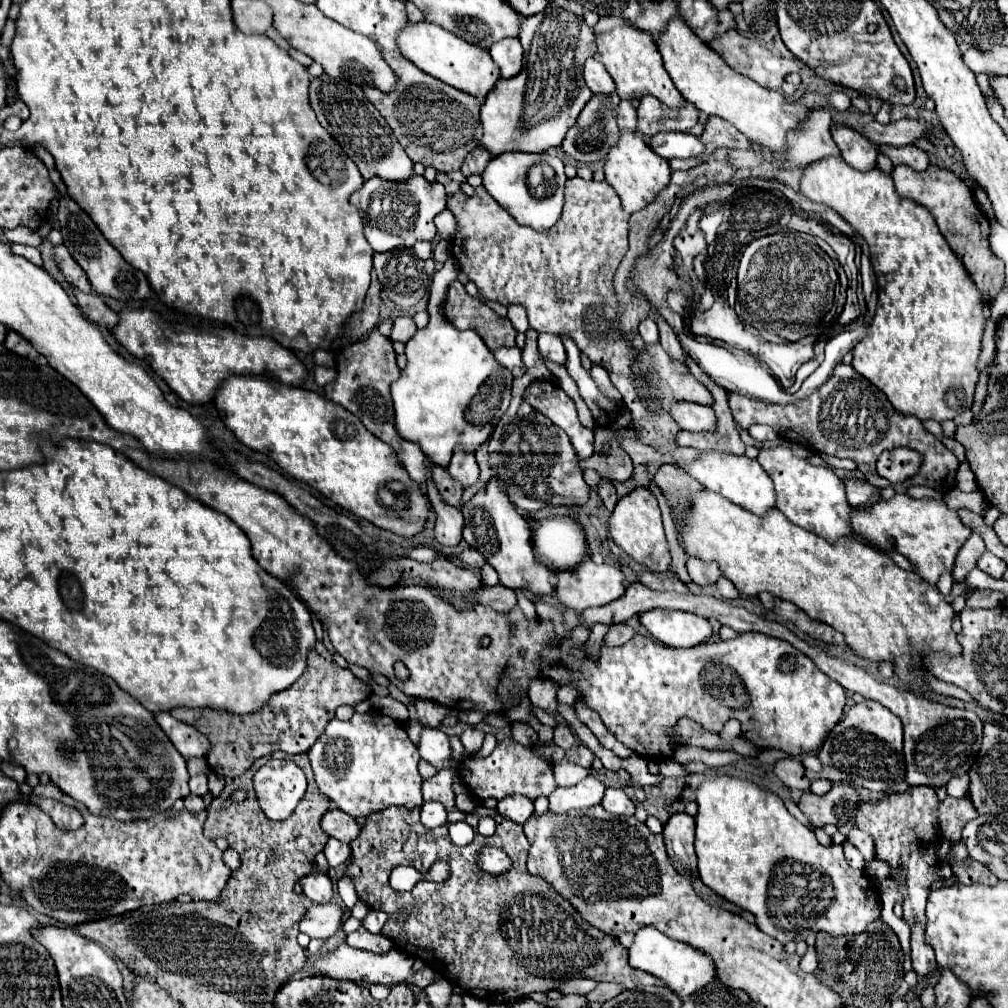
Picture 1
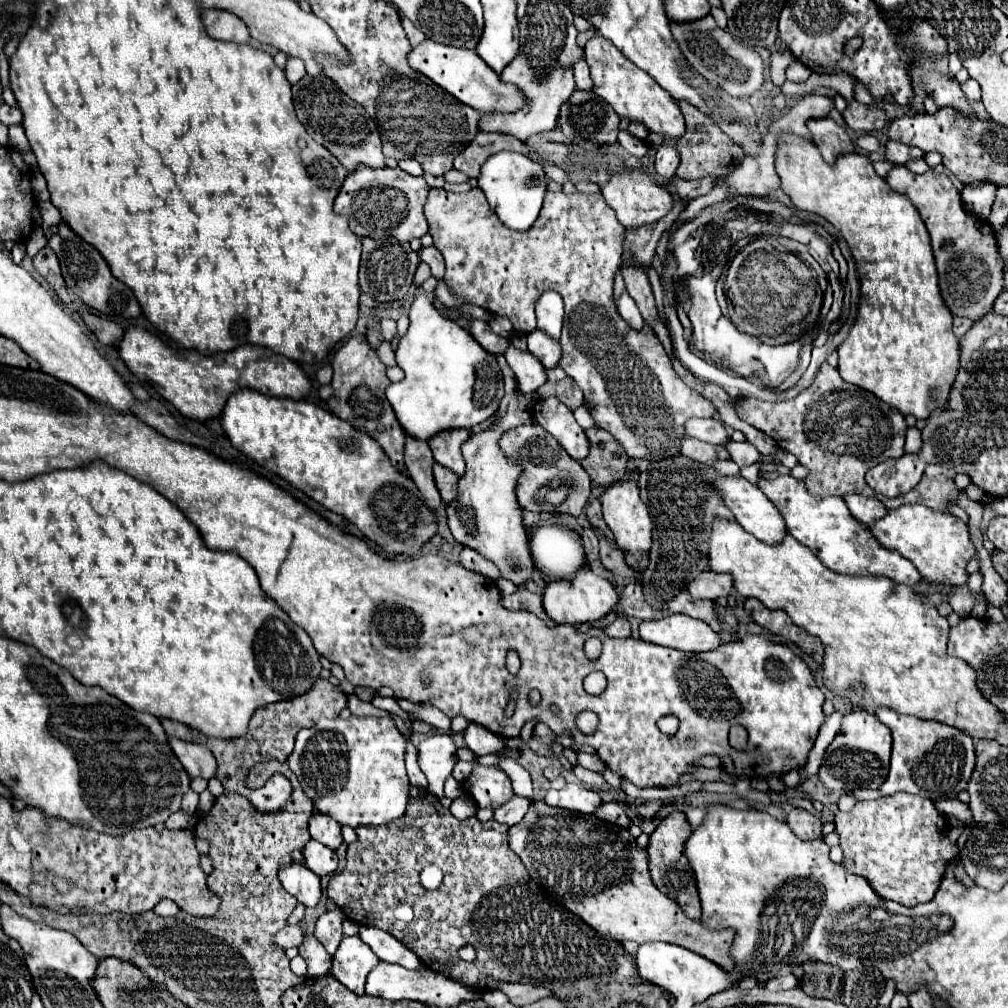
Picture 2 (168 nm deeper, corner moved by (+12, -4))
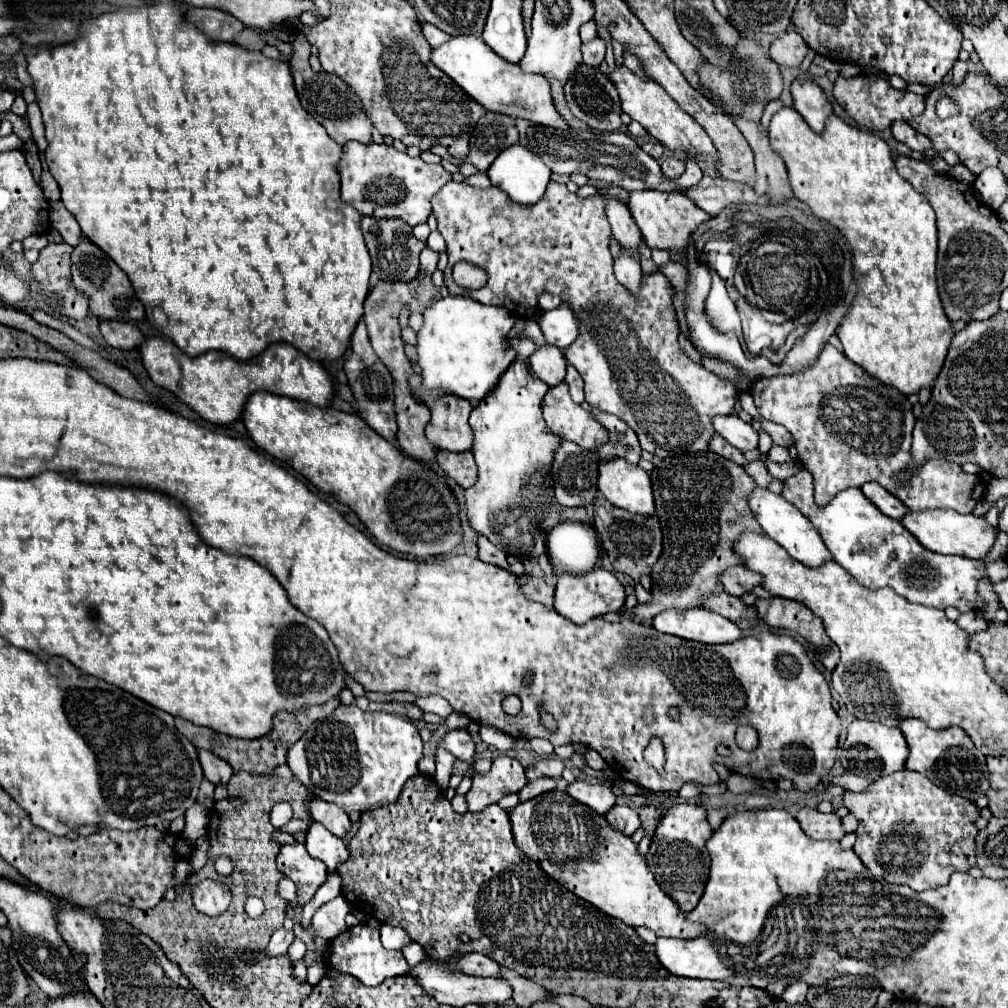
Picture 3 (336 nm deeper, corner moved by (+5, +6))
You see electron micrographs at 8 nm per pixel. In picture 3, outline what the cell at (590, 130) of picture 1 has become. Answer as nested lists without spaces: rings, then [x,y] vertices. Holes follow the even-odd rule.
[[[578,65],[574,69],[574,73],[568,77],[566,85],[564,85],[564,93],[566,93],[566,101],[568,107],[572,109],[572,113],[582,119],[584,123],[588,123],[592,129],[598,131],[618,131],[622,127],[620,121],[620,97],[618,91],[614,87],[614,83],[608,79],[608,75],[604,75],[598,67],[588,67],[588,65]]]

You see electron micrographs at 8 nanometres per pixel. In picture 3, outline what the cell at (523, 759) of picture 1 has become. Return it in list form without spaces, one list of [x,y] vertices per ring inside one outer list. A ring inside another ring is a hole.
[[[508,755],[496,757],[492,761],[492,769],[486,775],[474,773],[472,787],[466,793],[468,811],[478,813],[492,803],[498,803],[508,793],[518,793],[526,785],[524,767],[518,759]]]

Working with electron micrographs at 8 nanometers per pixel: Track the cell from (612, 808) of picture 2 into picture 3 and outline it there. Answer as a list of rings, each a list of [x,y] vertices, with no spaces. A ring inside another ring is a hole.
[[[616,805],[608,811],[606,821],[610,827],[614,827],[616,831],[620,831],[622,835],[634,835],[634,831],[640,827],[640,819],[638,813],[626,805]]]

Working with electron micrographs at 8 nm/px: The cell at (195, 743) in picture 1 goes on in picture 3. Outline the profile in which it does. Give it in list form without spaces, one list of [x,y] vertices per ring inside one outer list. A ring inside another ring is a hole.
[[[198,751],[198,757],[200,757],[202,769],[204,769],[204,777],[206,777],[210,783],[214,783],[214,785],[218,785],[218,783],[228,783],[230,777],[234,775],[234,769],[232,769],[226,761],[210,755],[210,751]]]

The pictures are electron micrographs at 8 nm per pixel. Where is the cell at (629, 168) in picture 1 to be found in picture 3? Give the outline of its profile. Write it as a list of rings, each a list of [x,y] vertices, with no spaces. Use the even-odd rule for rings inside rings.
[[[632,191],[628,207],[636,225],[642,231],[642,237],[650,249],[666,249],[670,253],[686,253],[690,235],[706,221],[712,219],[706,211],[690,203],[682,193],[664,193],[664,191]]]

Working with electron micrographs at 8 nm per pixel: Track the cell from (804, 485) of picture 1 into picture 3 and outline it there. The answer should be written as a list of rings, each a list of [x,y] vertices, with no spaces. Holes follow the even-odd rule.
[[[802,469],[784,481],[782,495],[812,521],[834,561],[840,563],[854,579],[858,579],[860,585],[874,591],[890,587],[910,603],[936,609],[956,607],[960,613],[970,613],[984,607],[984,601],[978,595],[978,583],[986,575],[982,561],[928,551],[900,521],[882,515],[860,489],[844,489],[830,501],[830,505],[818,507],[812,493],[812,473]]]

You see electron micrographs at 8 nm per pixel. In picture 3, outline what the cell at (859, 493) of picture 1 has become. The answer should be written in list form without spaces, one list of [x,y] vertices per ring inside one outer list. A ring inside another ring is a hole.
[[[874,481],[864,483],[864,485],[862,485],[862,493],[864,493],[886,517],[902,519],[902,517],[906,515],[906,511],[910,513],[910,509],[908,509],[900,499],[896,499],[892,493],[888,493],[884,487],[880,487],[880,485],[874,483]]]

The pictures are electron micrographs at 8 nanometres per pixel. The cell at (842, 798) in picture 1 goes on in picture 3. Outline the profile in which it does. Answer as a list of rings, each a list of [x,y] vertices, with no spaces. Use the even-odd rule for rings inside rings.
[[[800,809],[796,815],[804,833],[812,839],[834,839],[844,837],[844,827],[836,813],[820,813],[816,809]]]

